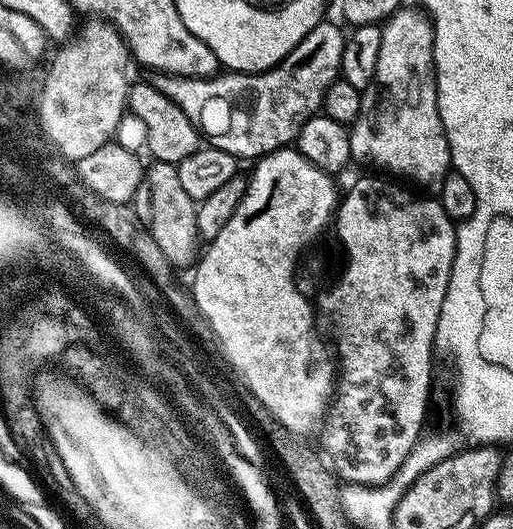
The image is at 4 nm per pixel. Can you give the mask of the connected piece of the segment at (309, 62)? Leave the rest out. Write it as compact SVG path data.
M323 19L302 39L299 47L264 73L225 71L216 77L161 75L155 84L167 99L183 107L183 115L191 119L212 148L227 151L238 159L260 159L296 142L305 120L324 106L325 93L341 77L346 34L337 25Z

